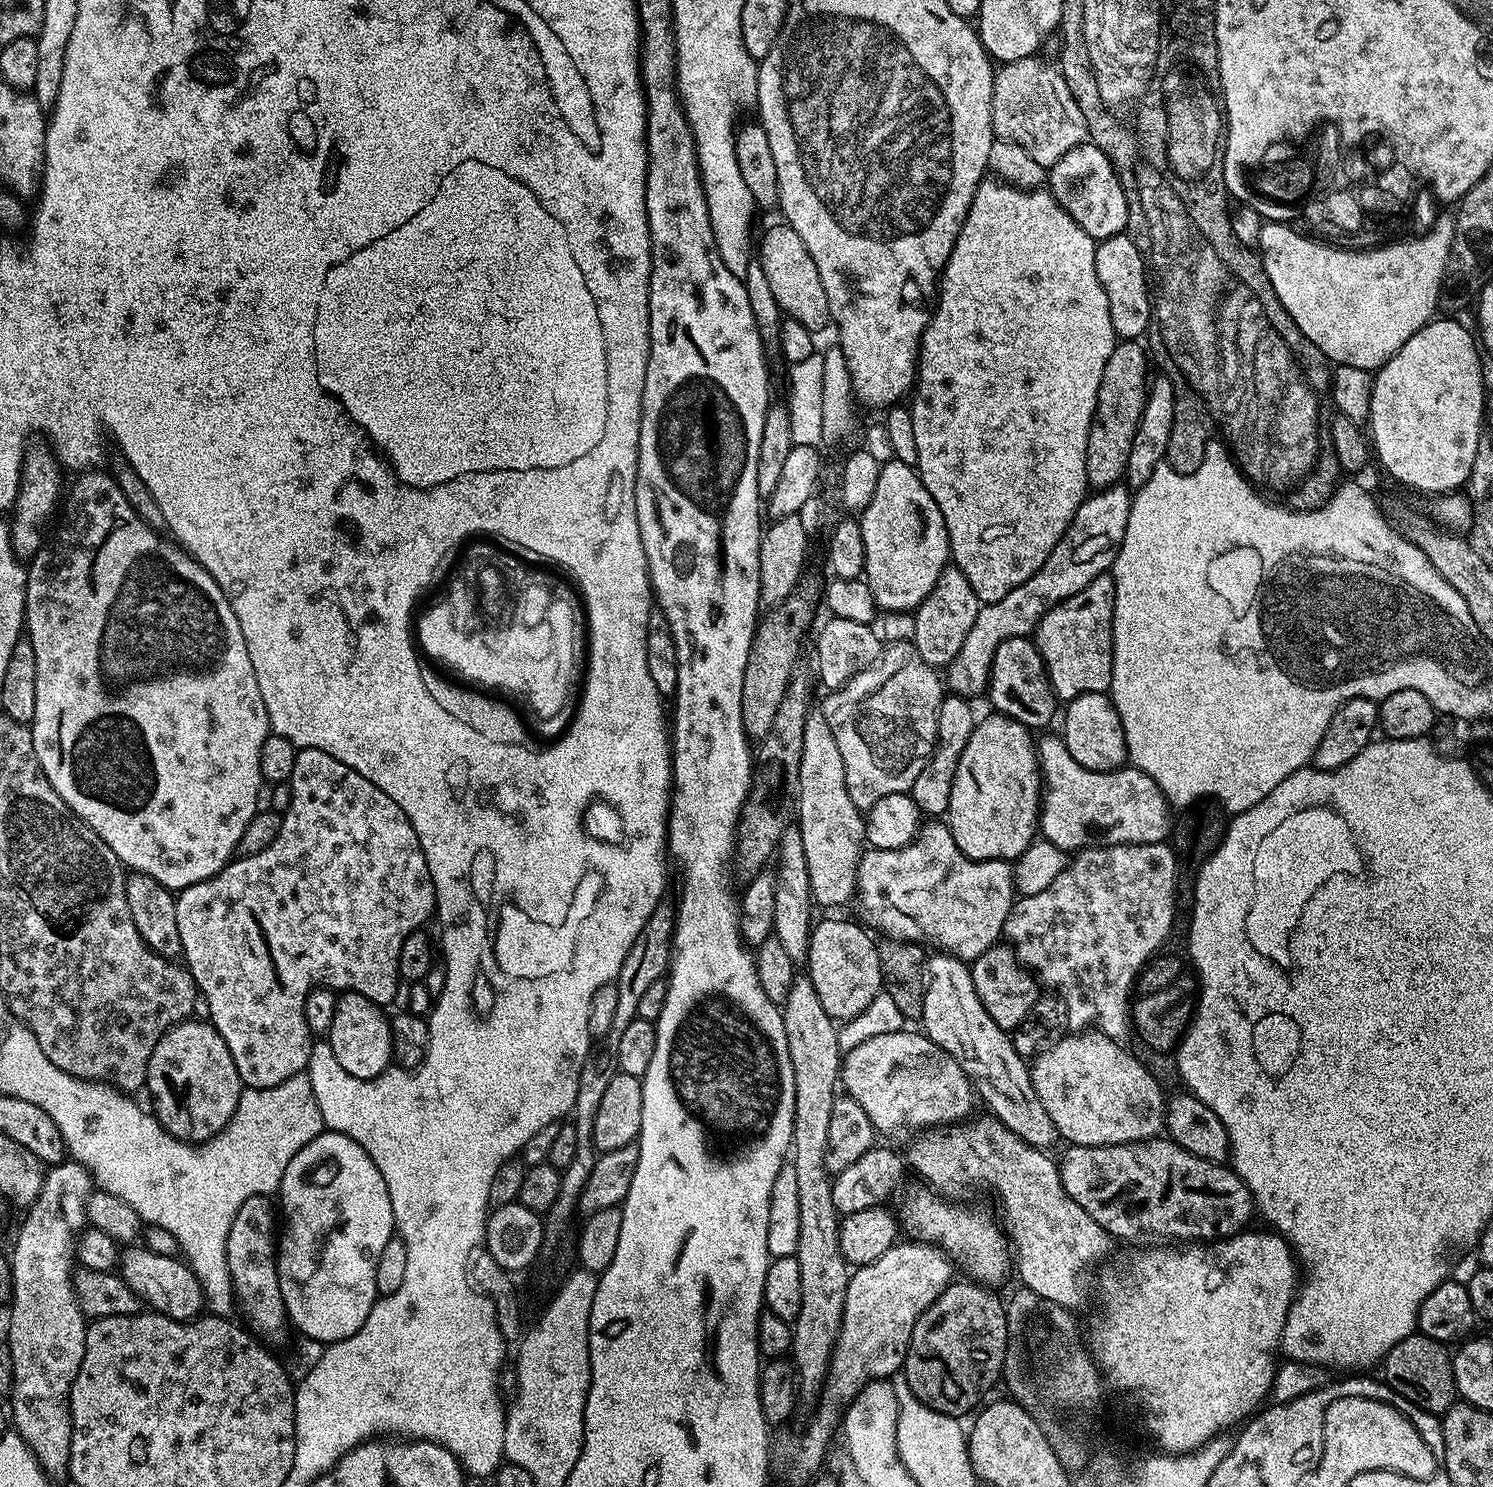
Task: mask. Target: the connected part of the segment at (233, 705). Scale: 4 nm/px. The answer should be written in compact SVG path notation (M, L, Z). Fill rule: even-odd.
M81 471L77 475L81 476L77 478L72 493L69 496L67 493L66 503L63 505L63 508L65 507L64 525L57 530L52 545L50 545L50 540L47 546L41 547L40 551L31 557L30 563L27 565L28 585L24 591L24 623L26 625L26 639L34 646L34 662L38 666L36 708L30 725L34 738L34 754L38 754L38 762L42 766L50 786L54 786L54 790L60 795L62 802L66 802L66 806L70 806L72 813L78 818L82 818L82 822L86 826L90 826L90 830L94 830L94 834L98 834L102 838L102 842L106 842L106 846L110 846L110 850L114 850L114 854L120 859L121 865L125 869L131 870L133 873L149 875L150 878L154 878L154 881L171 890L189 888L198 882L209 880L211 876L218 875L230 863L234 856L232 851L235 848L237 851L241 847L246 830L261 807L260 759L262 758L262 746L270 734L266 702L262 702L262 690L258 690L258 678L254 678L254 665L250 663L250 650L246 650L246 638L242 638L242 626L238 626L238 618L234 618L234 610L230 610L230 602L226 602L218 582L214 582L214 578L210 578L208 571L193 556L188 555L181 545L171 539L168 539L169 541L163 540L165 537L161 533L153 530L146 522L142 522L142 518L138 518L134 506L130 506L130 502L126 502L126 494L122 494L122 490L116 484L115 476L107 471L104 471L105 473L88 471Z

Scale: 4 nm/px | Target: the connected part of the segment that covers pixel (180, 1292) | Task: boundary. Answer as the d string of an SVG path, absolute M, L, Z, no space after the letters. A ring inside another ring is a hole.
M128 1246L120 1253L118 1275L147 1304L151 1311L172 1320L195 1320L205 1311L204 1291L183 1259L154 1254L146 1246Z

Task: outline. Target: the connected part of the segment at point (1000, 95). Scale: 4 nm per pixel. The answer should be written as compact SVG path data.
M1039 55L1028 56L1020 61L1010 61L1001 63L994 72L994 94L992 95L992 130L999 139L1009 140L1010 142L1018 142L1018 146L1022 146L1034 158L1034 162L1038 162L1046 170L1051 169L1054 162L1058 162L1058 158L1062 158L1062 154L1066 154L1070 150L1074 150L1080 144L1085 143L1089 139L1088 123L1082 114L1082 110L1078 106L1078 102L1074 98L1074 94L1070 94L1070 86L1064 80L1064 73L1060 71L1055 63L1047 64L1044 60L1039 60Z

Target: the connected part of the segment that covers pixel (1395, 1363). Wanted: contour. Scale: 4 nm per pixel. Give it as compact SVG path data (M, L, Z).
M1413 1334L1402 1338L1398 1346L1394 1346L1384 1355L1382 1367L1384 1367L1383 1383L1393 1388L1402 1398L1414 1402L1427 1412L1443 1414L1457 1403L1458 1393L1454 1382L1454 1370L1452 1369L1452 1356L1447 1352L1445 1345L1439 1340L1429 1336Z

